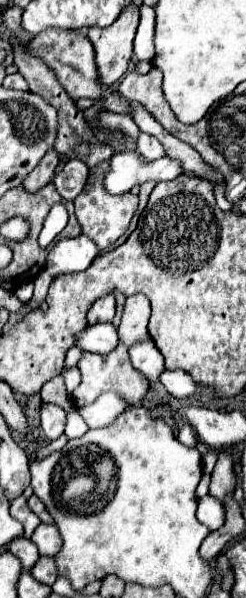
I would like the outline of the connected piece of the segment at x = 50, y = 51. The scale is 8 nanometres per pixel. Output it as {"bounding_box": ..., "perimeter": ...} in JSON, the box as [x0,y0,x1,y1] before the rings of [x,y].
{"bounding_box":[23,31,133,115],"perimeter":[[[47,31],[47,35],[35,35],[23,47],[27,49],[27,53],[37,55],[41,61],[45,61],[45,65],[55,73],[57,81],[63,85],[63,89],[69,93],[71,99],[75,99],[75,101],[81,99],[81,97],[97,99],[97,101],[103,103],[103,107],[107,111],[133,115],[131,105],[125,97],[121,97],[111,87],[99,83],[99,71],[97,71],[97,65],[95,65],[95,51],[91,47],[91,41],[85,35],[71,33],[71,31]]]}

